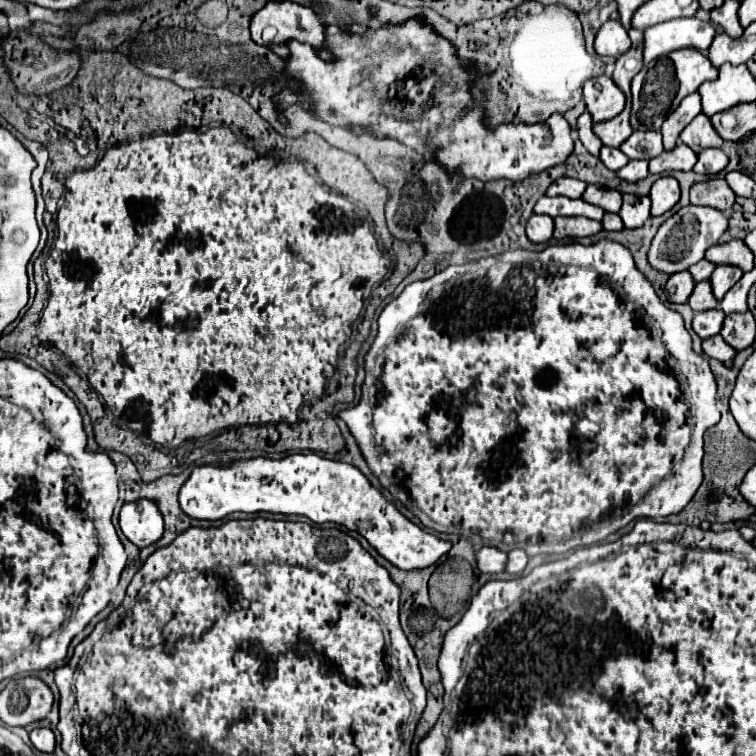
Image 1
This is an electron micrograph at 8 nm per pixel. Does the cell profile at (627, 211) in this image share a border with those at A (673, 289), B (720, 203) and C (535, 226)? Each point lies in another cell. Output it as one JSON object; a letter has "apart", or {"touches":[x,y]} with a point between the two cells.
{"A":"apart","B":"apart","C":"apart"}

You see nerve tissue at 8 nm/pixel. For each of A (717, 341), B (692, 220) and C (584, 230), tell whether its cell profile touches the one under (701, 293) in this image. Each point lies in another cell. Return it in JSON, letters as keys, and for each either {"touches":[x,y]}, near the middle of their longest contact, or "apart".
{"A":"apart","B":"apart","C":"apart"}

